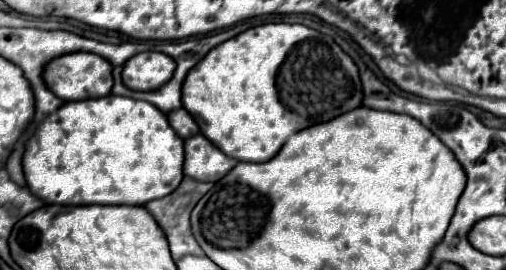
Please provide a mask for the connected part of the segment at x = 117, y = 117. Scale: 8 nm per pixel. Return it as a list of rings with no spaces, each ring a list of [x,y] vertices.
[[[109,93],[107,97],[99,99],[87,99],[87,101],[75,101],[75,103],[63,103],[55,113],[49,113],[43,123],[37,127],[37,131],[25,141],[25,153],[23,153],[23,173],[27,187],[35,197],[39,197],[45,203],[59,203],[59,205],[145,205],[147,201],[153,201],[157,197],[165,197],[167,193],[175,191],[177,185],[183,179],[183,139],[175,137],[175,131],[171,129],[165,113],[155,109],[155,105],[147,101],[137,101],[131,97],[119,97]]]

